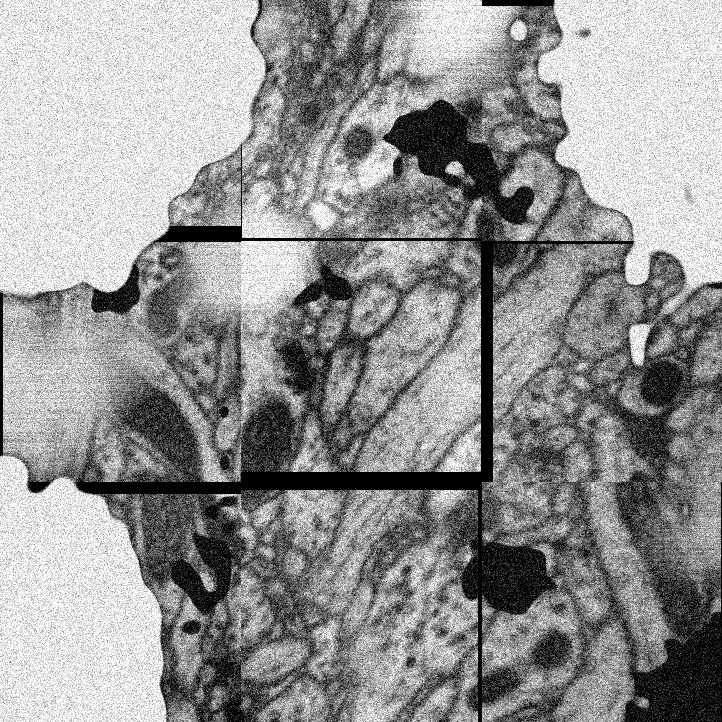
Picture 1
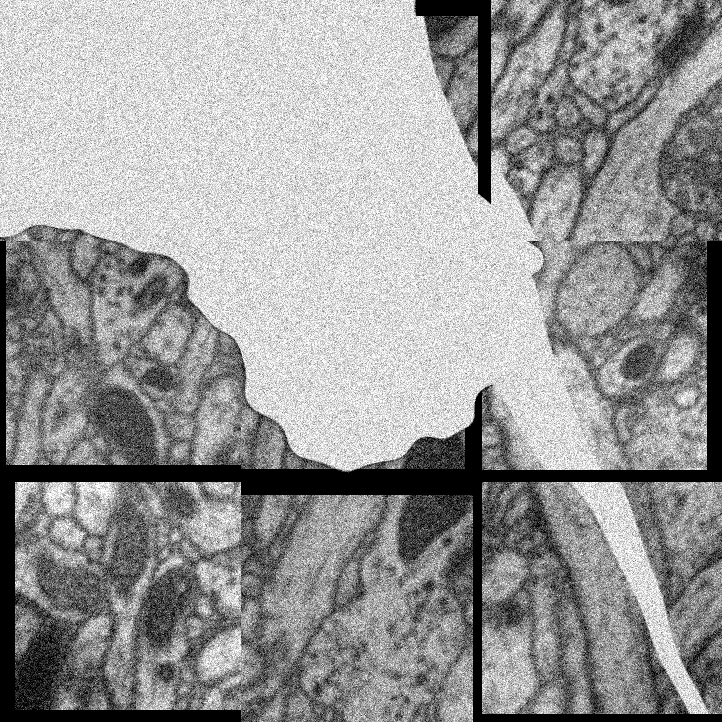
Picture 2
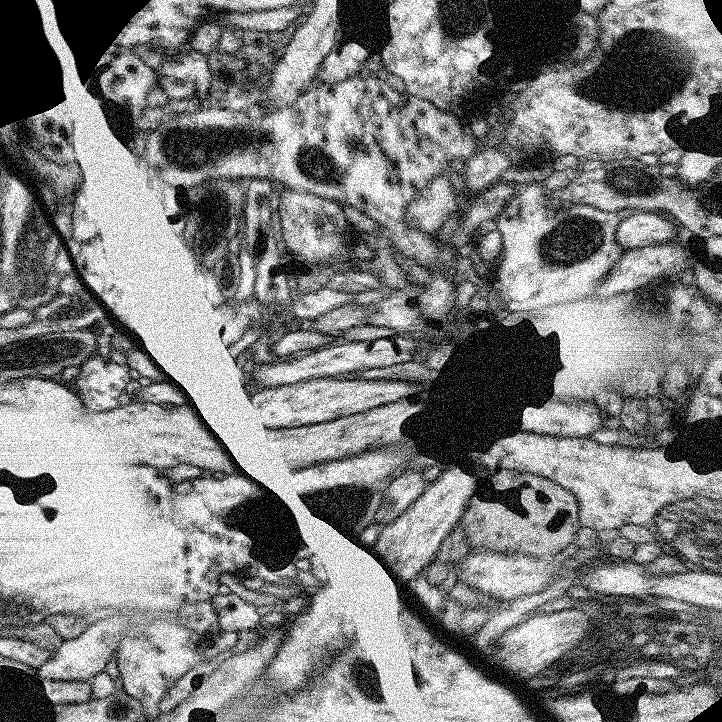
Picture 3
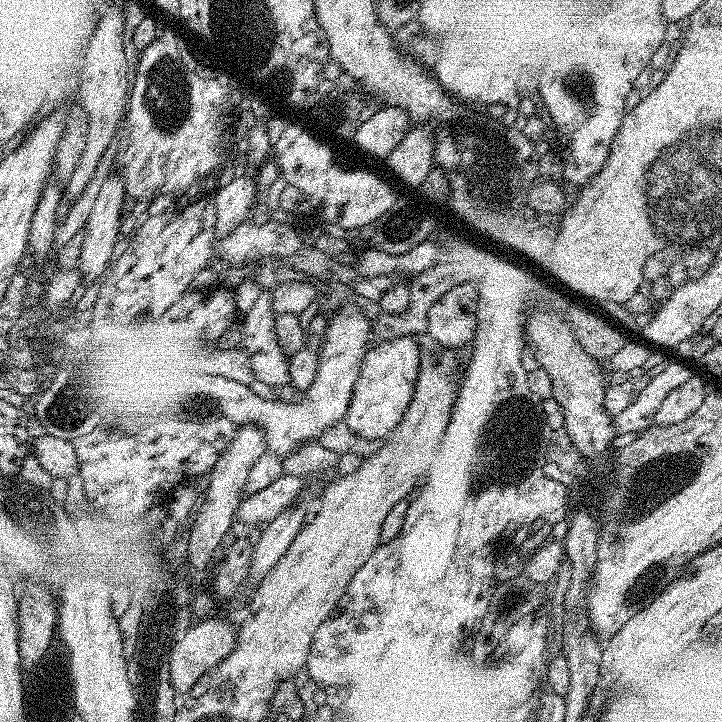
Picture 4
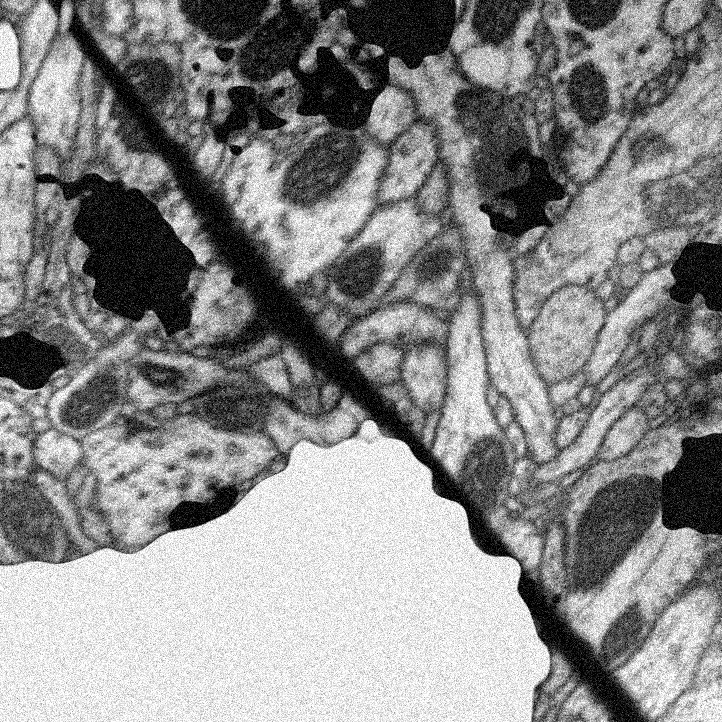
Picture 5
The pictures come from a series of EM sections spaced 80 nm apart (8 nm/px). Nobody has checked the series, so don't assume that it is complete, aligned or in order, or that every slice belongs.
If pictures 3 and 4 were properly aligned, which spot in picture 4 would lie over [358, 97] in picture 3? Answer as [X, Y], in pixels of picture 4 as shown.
[134, 255]

